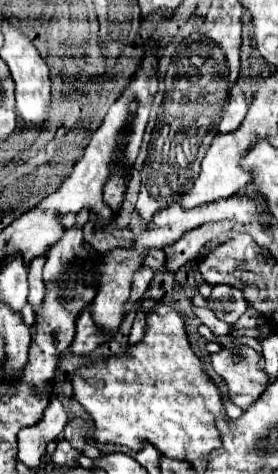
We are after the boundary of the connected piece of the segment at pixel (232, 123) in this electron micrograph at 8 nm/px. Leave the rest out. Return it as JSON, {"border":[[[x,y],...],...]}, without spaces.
{"border":[[[233,87],[229,93],[229,103],[227,103],[227,109],[225,109],[225,115],[219,123],[217,133],[235,131],[241,125],[241,121],[245,119],[245,115],[247,115],[247,101],[243,97],[243,91],[239,87]]]}

